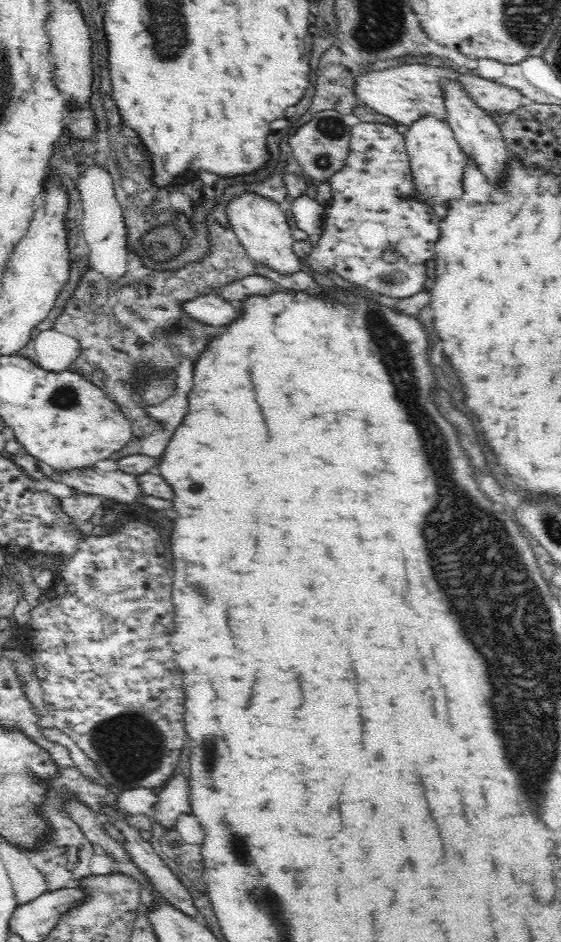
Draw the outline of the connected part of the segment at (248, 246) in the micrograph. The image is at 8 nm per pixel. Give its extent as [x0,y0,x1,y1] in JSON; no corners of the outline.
[227,192,301,276]

